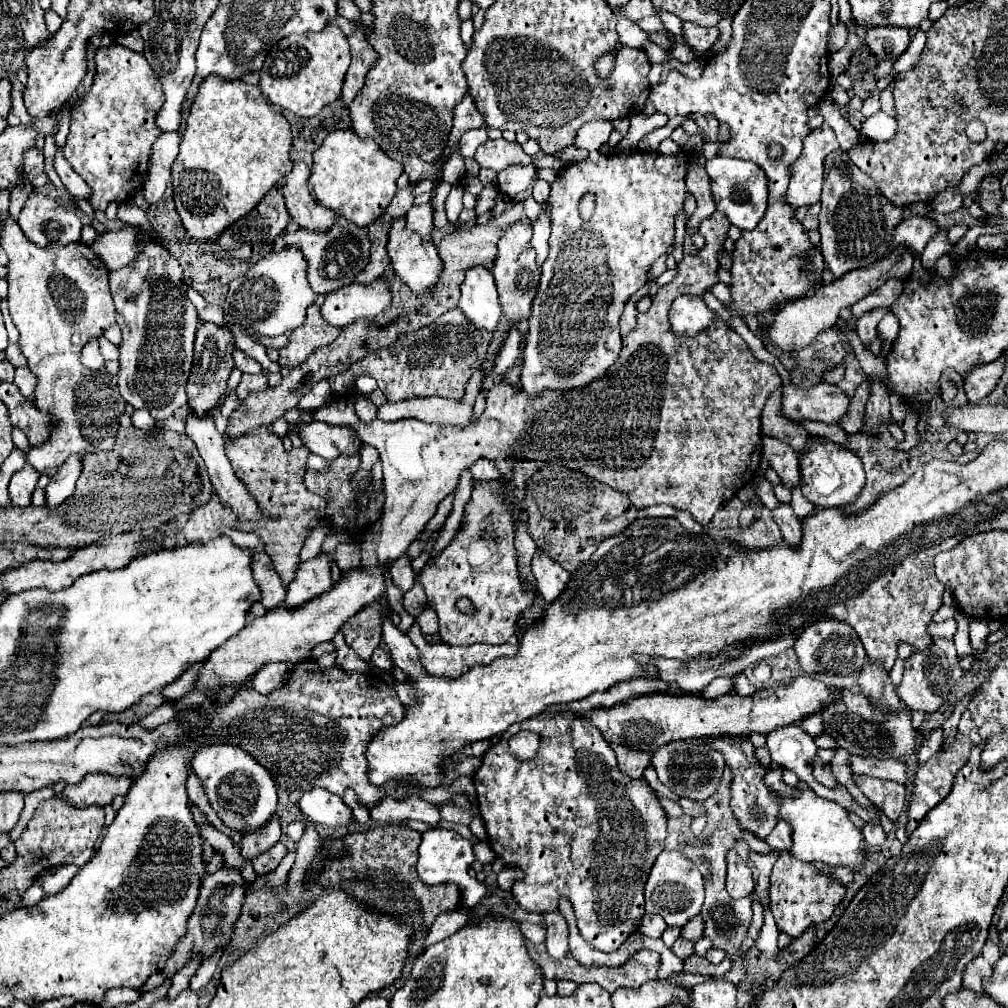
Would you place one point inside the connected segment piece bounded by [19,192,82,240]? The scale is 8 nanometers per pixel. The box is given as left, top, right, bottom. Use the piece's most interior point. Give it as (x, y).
(40, 209)

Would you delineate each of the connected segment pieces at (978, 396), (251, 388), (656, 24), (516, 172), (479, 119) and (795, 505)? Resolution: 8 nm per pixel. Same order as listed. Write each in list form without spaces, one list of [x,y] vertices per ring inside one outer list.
[[[1005,356],[997,358],[995,362],[981,364],[969,370],[969,376],[963,378],[963,388],[965,388],[969,402],[977,404],[995,388],[999,376],[1003,374],[1003,364],[1005,364]]]
[[[243,374],[243,378],[241,378],[241,382],[239,382],[239,386],[237,386],[237,390],[235,390],[235,394],[237,394],[237,400],[245,400],[245,396],[249,396],[249,394],[253,394],[253,392],[259,392],[259,390],[263,390],[263,388],[267,388],[269,384],[267,384],[267,376],[251,376],[251,374]]]
[[[649,16],[649,18],[643,18],[637,22],[637,26],[639,28],[643,28],[645,32],[661,32],[661,34],[665,34],[665,36],[669,36],[669,32],[665,30],[665,26],[663,26],[663,22],[657,18],[657,16]]]
[[[509,166],[505,170],[501,170],[497,174],[497,184],[501,188],[501,192],[505,192],[507,196],[517,196],[521,192],[525,192],[529,188],[529,184],[535,178],[535,166]]]
[[[465,94],[465,98],[455,108],[453,130],[451,130],[451,136],[449,136],[449,144],[443,152],[443,158],[447,158],[451,154],[451,146],[463,136],[463,132],[467,132],[471,128],[481,128],[481,126],[485,126],[483,116],[481,116],[481,112],[477,112],[477,106],[473,106],[473,96]]]
[[[795,488],[793,490],[793,498],[791,498],[791,508],[793,508],[793,512],[795,512],[797,518],[807,518],[807,516],[813,514],[815,506],[809,500],[803,498],[803,494],[799,492],[799,488]]]

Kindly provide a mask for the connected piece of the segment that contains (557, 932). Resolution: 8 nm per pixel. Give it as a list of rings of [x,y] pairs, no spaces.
[[[549,912],[543,916],[545,916],[545,926],[547,926],[547,938],[545,938],[547,954],[551,954],[551,958],[565,958],[569,952],[569,946],[567,946],[569,928],[567,928],[565,918],[559,912]]]

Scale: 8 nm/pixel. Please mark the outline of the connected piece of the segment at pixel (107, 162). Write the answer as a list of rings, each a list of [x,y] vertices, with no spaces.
[[[111,42],[105,48],[97,48],[95,62],[97,62],[95,82],[91,90],[83,98],[77,98],[75,102],[63,156],[71,164],[71,168],[91,186],[93,190],[91,206],[95,210],[105,210],[107,204],[113,200],[117,202],[129,200],[137,190],[143,188],[141,184],[147,182],[147,164],[149,164],[151,146],[161,134],[161,130],[155,126],[155,114],[159,112],[165,96],[159,80],[155,78],[145,58],[121,46],[119,42]]]

